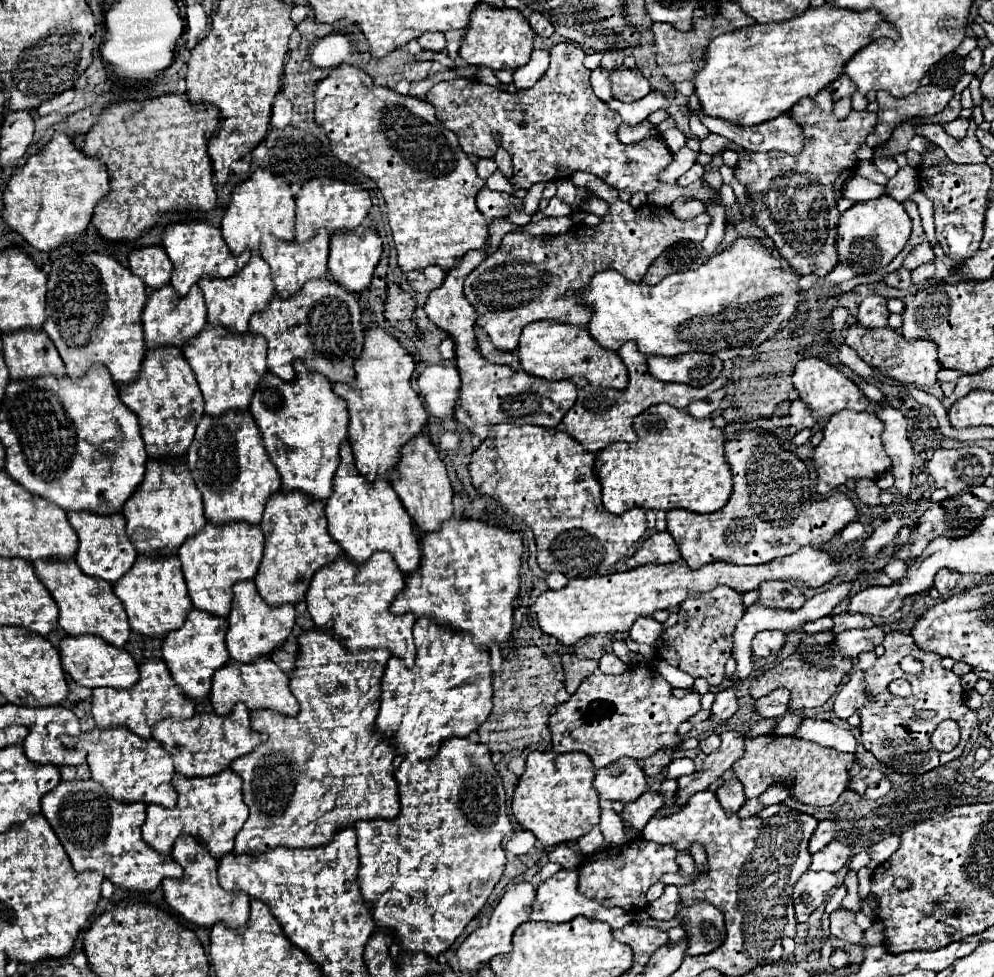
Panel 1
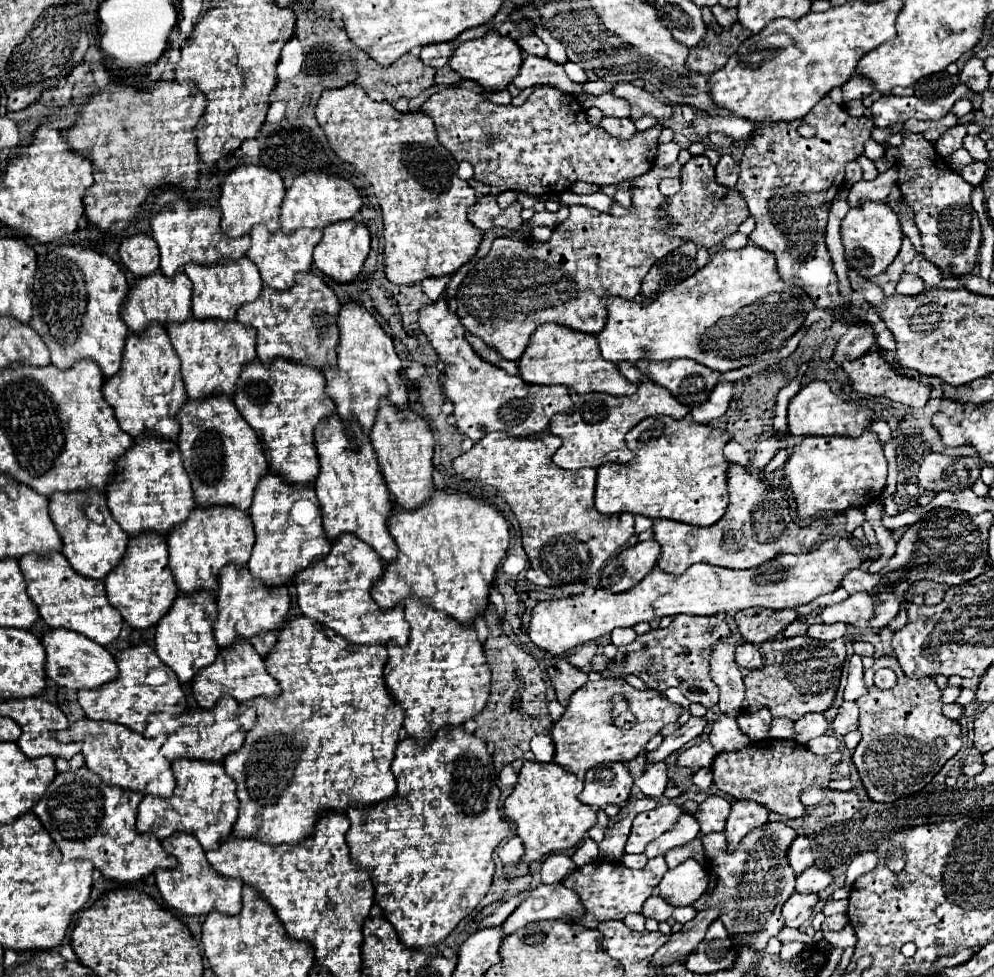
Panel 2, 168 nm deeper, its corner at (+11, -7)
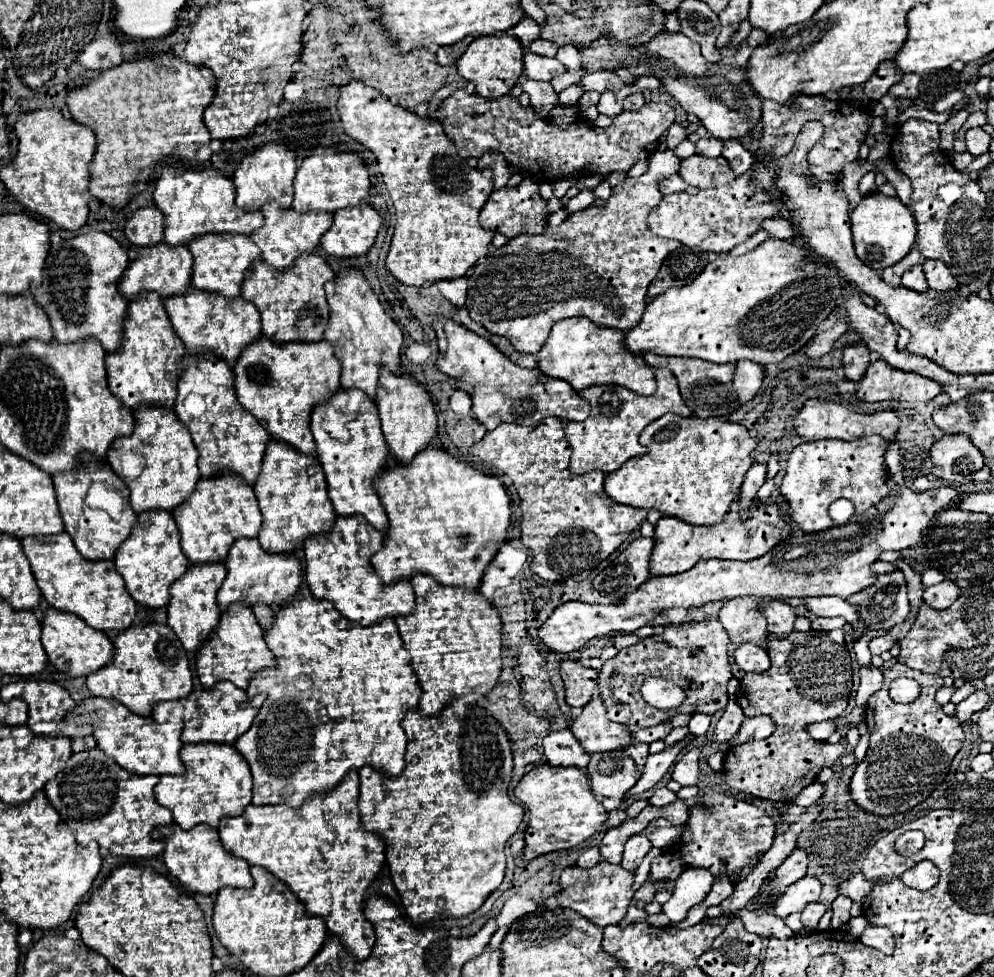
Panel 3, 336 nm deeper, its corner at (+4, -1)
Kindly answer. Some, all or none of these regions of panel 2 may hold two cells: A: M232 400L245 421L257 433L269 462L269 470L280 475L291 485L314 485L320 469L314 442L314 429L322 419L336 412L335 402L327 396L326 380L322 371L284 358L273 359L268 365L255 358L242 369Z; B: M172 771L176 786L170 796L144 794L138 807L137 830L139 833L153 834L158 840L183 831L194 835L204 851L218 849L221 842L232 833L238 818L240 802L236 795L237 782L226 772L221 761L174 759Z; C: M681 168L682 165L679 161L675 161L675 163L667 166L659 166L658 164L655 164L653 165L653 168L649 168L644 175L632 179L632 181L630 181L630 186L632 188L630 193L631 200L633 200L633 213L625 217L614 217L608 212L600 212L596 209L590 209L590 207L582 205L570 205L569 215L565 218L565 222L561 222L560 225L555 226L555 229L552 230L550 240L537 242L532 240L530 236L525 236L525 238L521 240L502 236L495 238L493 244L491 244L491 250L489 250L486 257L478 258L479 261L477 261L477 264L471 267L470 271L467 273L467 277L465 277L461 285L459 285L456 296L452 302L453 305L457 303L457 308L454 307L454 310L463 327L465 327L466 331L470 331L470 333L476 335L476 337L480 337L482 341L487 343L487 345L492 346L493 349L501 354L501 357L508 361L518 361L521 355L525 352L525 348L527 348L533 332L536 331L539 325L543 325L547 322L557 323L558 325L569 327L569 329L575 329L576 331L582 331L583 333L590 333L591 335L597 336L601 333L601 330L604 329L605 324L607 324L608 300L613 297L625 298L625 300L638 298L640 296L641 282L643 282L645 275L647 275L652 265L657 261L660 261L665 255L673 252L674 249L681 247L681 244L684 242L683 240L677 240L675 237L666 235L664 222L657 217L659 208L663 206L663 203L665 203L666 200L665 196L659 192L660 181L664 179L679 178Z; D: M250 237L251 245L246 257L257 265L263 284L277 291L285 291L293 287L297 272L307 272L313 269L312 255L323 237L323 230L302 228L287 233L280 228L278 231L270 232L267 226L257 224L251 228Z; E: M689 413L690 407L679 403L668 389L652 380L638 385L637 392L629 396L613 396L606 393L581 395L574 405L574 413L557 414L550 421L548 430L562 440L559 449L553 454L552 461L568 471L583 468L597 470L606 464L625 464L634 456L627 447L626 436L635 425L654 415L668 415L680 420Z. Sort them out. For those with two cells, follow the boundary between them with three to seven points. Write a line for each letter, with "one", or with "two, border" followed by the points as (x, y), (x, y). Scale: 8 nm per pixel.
A: one
B: one
C: one
D: one
E: one

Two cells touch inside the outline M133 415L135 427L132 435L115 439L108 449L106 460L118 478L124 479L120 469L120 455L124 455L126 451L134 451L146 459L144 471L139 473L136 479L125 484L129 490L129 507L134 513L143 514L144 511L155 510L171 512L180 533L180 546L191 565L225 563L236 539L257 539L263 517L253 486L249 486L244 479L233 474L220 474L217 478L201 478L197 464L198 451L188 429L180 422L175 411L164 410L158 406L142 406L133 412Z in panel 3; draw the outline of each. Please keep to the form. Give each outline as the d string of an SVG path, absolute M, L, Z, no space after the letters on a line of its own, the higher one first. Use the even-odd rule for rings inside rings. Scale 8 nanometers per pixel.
M142 406L133 412L135 427L132 435L115 439L106 455L109 466L112 466L118 478L122 477L120 455L126 451L134 451L146 459L144 471L136 479L125 485L129 490L129 507L136 514L144 511L175 511L182 503L191 498L201 480L199 472L198 451L192 441L188 429L180 422L173 410L164 410L158 406Z
M233 474L201 478L191 498L171 513L180 533L180 546L191 565L225 563L236 539L257 539L263 520L253 486Z

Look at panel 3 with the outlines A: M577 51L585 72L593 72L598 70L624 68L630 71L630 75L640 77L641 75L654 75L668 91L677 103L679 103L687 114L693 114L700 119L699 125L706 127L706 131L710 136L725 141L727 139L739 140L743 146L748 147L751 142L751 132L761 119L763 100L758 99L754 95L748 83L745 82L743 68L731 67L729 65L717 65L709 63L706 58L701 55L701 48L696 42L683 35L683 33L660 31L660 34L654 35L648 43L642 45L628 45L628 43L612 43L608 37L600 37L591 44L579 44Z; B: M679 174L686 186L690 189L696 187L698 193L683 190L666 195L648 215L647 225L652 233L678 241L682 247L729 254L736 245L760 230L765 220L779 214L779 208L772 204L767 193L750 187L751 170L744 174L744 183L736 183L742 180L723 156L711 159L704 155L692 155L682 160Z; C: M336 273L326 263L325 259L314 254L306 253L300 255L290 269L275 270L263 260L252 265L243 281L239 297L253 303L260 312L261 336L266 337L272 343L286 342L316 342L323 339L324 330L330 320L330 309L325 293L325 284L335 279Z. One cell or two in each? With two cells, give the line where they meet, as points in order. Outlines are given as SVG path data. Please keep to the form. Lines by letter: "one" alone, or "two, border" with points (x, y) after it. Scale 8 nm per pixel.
A: one
B: one
C: one

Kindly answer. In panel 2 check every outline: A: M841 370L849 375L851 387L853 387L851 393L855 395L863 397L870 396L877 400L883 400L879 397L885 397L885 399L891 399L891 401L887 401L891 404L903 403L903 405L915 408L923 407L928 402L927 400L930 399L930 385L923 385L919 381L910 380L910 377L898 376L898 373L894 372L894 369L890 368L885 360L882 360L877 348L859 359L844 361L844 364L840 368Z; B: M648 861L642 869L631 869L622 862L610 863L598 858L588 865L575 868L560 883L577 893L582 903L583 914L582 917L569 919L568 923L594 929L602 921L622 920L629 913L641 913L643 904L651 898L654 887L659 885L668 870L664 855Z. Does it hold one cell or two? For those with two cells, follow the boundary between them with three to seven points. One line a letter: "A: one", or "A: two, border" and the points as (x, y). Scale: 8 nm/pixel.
A: one
B: one

